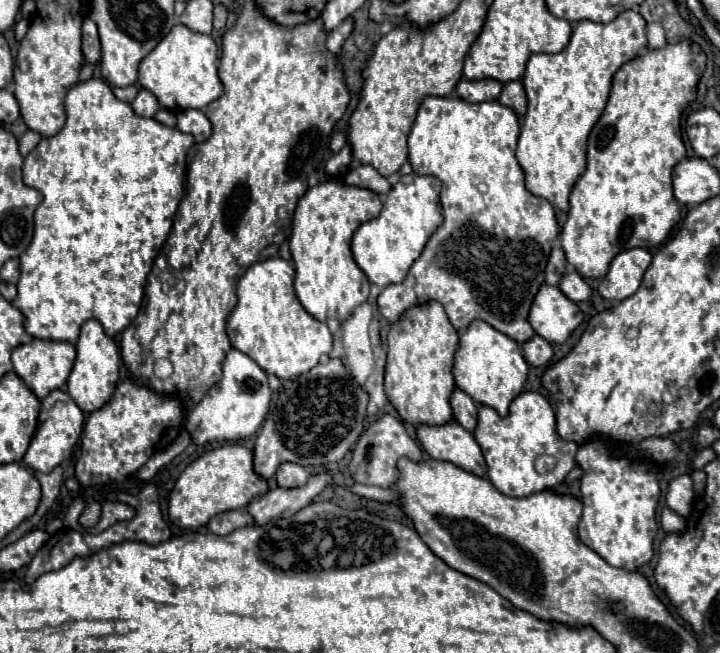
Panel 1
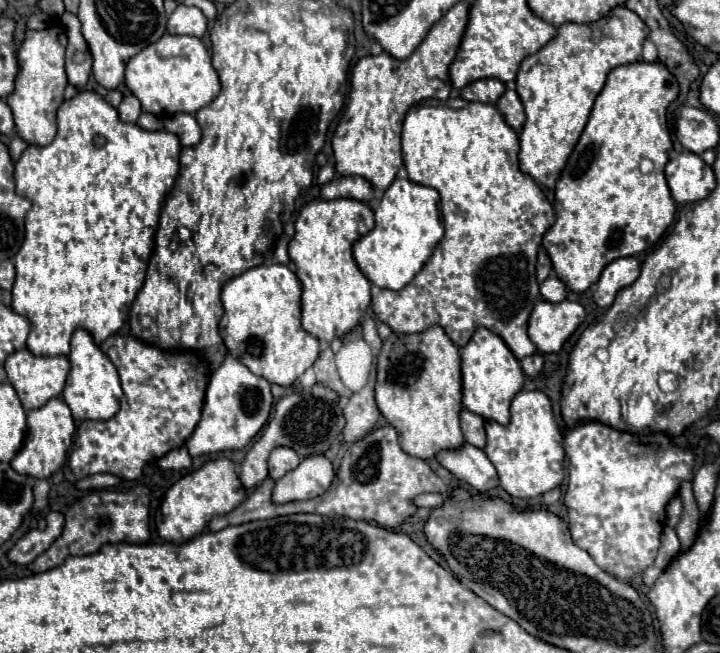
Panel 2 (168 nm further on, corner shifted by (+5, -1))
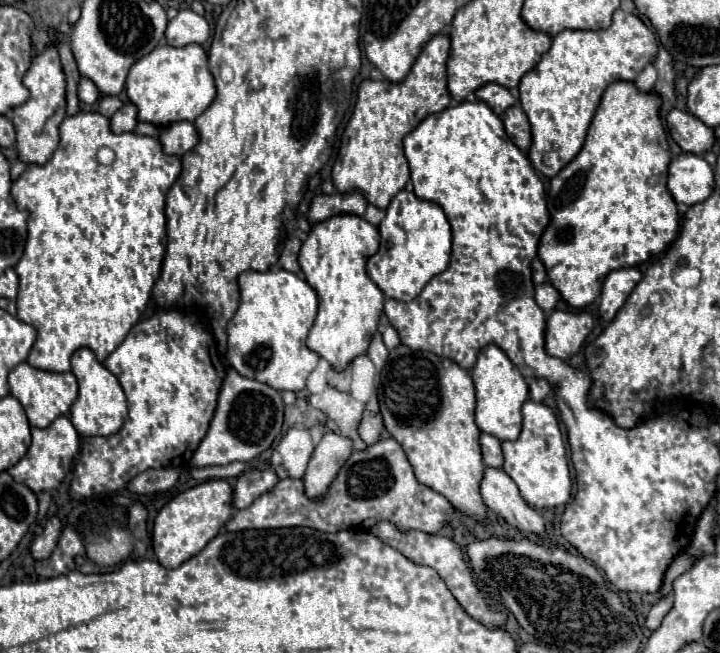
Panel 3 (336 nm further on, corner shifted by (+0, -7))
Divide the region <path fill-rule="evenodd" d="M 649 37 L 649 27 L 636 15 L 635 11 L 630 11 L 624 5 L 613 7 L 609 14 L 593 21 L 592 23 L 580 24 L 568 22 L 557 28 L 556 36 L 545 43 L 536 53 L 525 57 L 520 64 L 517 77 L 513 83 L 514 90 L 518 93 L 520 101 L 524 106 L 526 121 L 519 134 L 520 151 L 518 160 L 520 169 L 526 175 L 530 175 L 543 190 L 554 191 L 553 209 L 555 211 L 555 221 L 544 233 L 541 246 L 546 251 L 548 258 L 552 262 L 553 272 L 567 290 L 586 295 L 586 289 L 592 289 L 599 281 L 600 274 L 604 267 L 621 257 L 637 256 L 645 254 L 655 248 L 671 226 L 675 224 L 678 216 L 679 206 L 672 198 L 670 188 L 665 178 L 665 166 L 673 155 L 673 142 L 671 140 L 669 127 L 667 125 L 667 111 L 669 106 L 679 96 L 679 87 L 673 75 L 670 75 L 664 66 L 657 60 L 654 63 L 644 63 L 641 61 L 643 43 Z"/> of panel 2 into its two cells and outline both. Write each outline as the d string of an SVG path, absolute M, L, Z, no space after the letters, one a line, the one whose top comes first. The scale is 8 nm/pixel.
M617 5L599 21L560 25L554 39L522 60L513 83L526 115L519 134L518 160L521 171L530 175L544 191L554 189L608 73L620 65L640 61L647 37L649 27L635 11Z
M657 60L654 63L644 63L644 61L637 61L637 63L630 63L628 65L620 65L615 67L608 73L606 82L596 100L594 100L594 106L588 121L580 134L580 139L574 147L571 155L568 157L568 161L564 164L560 177L556 181L554 191L554 203L553 209L555 211L555 221L544 233L542 238L541 246L546 251L548 258L552 262L553 272L564 285L567 290L574 291L574 293L580 293L586 295L586 289L592 289L594 284L599 281L600 274L604 267L621 257L637 256L639 254L645 254L647 251L655 248L662 238L665 237L666 233L670 231L671 226L675 224L675 220L678 216L679 206L672 198L670 188L665 178L665 166L668 160L673 155L673 142L671 140L669 127L667 125L667 111L669 106L679 96L679 87L677 81L674 80L673 75L670 75L664 66L661 66Z

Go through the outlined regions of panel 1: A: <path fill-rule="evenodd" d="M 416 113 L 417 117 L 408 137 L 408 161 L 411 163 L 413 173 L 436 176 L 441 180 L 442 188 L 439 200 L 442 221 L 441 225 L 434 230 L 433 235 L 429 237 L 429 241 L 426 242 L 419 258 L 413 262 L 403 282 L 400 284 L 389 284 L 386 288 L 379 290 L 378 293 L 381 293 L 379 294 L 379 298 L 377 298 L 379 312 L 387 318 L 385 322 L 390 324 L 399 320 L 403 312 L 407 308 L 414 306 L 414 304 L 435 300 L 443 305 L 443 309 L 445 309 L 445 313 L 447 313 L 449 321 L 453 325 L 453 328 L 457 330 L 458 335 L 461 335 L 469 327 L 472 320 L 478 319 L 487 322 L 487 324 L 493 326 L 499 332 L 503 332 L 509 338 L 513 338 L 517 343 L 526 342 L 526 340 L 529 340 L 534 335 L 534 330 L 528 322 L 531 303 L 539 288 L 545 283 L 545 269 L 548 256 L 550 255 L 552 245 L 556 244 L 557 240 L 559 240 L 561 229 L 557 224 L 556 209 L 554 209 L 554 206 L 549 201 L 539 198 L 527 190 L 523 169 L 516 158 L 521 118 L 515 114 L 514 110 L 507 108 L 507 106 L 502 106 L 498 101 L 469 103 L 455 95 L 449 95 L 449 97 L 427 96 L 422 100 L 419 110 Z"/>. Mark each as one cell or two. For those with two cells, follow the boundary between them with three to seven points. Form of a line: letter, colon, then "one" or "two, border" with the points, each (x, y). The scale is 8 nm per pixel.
A: one

